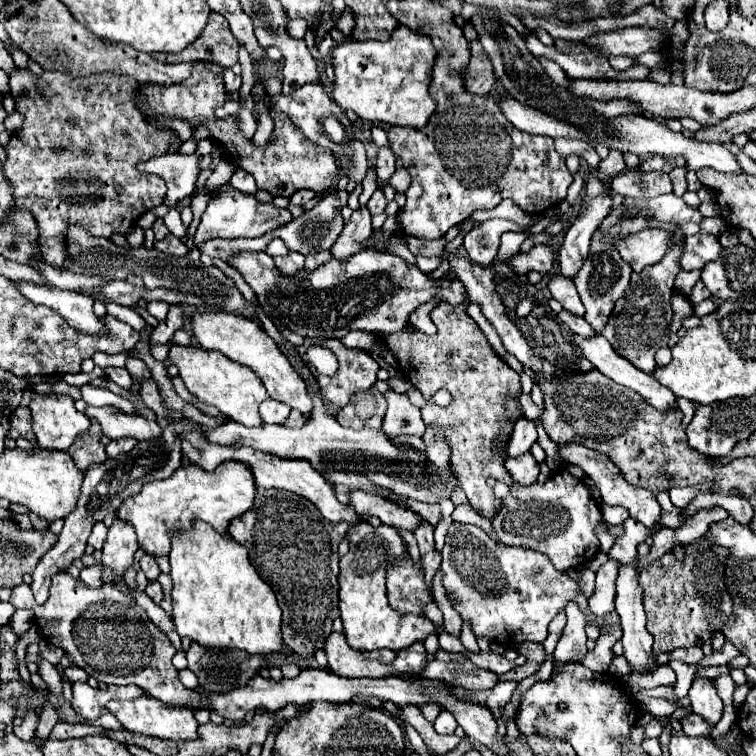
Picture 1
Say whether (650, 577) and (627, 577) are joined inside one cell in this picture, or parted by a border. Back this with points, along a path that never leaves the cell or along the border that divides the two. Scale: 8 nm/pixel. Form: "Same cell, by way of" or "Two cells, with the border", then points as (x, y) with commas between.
Two cells, with the border (639, 573), (640, 585), (643, 593), (643, 606), (646, 612), (646, 627), (647, 630), (649, 630), (649, 632), (653, 635), (653, 654), (657, 657)

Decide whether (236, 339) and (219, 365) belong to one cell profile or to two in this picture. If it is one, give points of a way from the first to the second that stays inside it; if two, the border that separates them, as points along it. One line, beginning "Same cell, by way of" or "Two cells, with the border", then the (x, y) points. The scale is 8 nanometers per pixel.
Two cells, with the border (194, 343), (205, 350), (220, 352), (229, 360), (233, 360), (234, 363), (251, 368), (262, 380), (270, 399)

